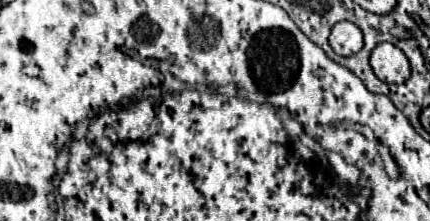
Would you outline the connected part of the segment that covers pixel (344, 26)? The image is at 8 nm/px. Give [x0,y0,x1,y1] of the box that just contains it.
[329,21,363,55]

